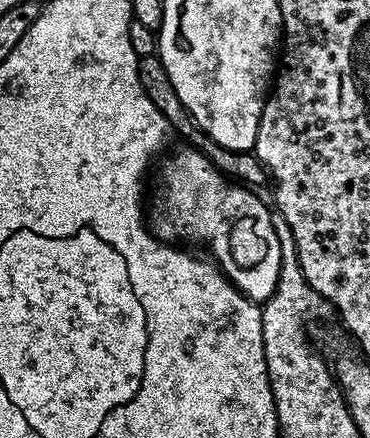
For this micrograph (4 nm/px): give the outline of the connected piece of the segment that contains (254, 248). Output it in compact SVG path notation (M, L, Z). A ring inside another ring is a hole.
M186 149L170 158L162 157L161 167L160 162L156 167L157 187L153 199L147 202L148 229L162 244L213 242L212 261L246 298L263 304L279 284L281 234L274 211L265 207L257 195L260 193L234 184L200 150Z

